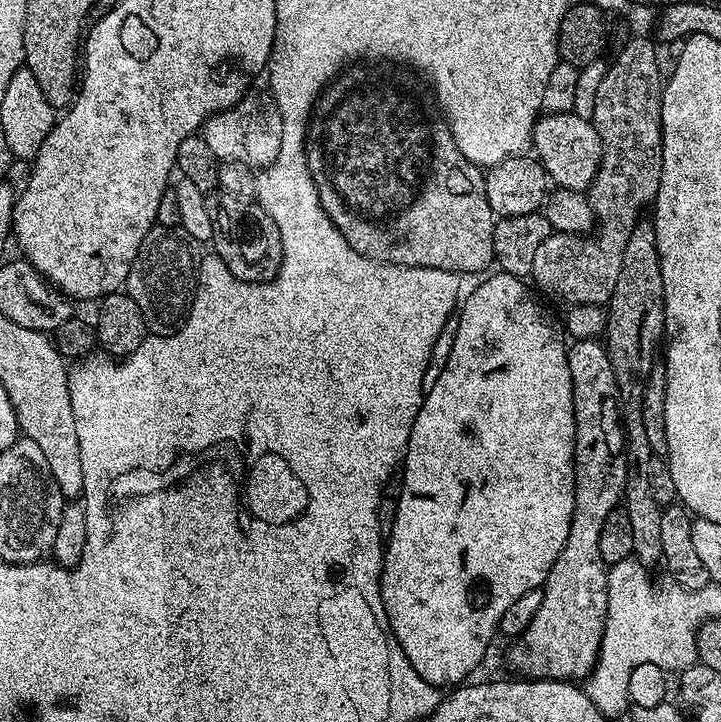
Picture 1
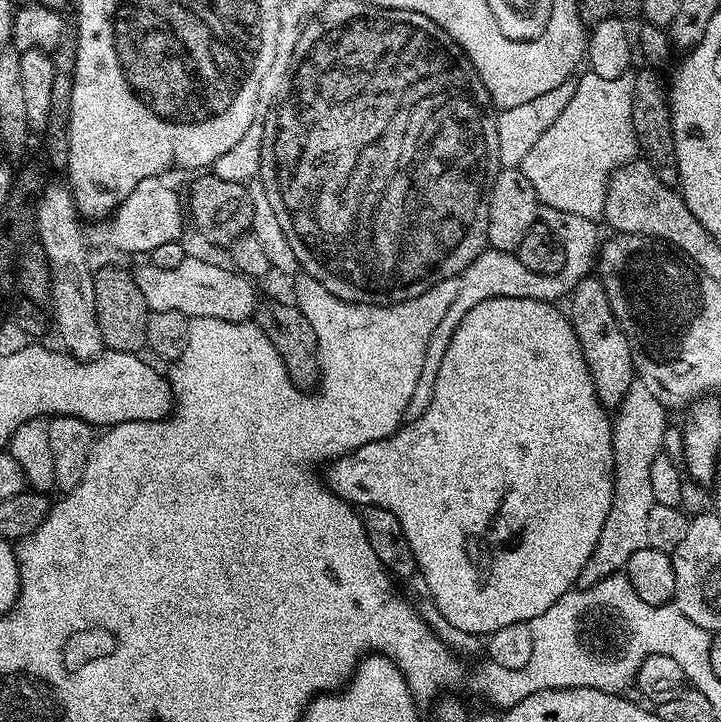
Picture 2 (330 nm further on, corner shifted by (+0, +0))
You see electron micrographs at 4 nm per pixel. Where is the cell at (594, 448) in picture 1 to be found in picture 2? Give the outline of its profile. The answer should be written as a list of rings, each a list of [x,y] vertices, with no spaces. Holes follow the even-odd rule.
[[[588,275],[585,280],[578,282],[578,286],[574,286],[574,290],[567,297],[567,304],[566,315],[578,338],[578,346],[582,346],[594,390],[605,408],[615,410],[620,407],[622,398],[634,379],[630,342],[618,318],[614,318],[614,310],[610,310],[610,298],[606,298],[606,290],[595,275]]]

